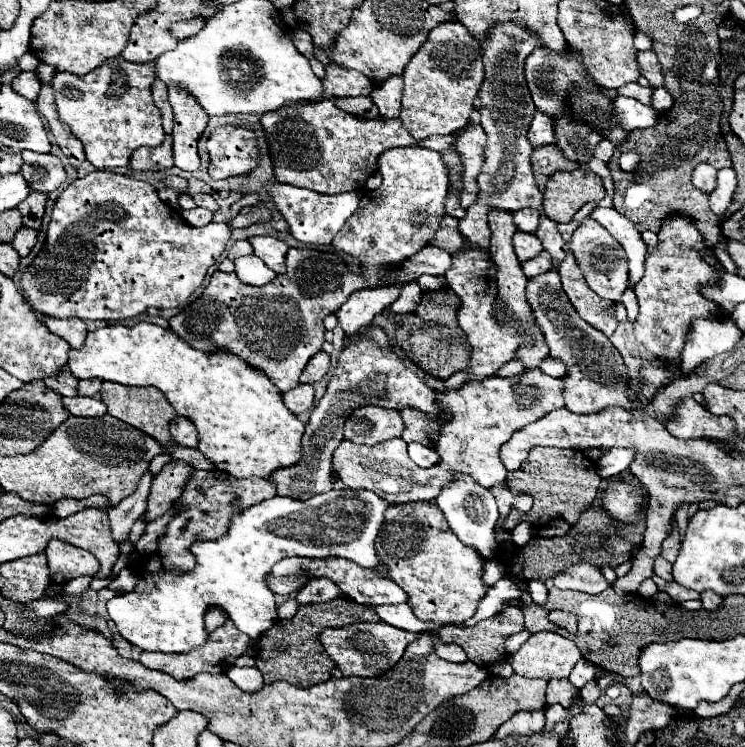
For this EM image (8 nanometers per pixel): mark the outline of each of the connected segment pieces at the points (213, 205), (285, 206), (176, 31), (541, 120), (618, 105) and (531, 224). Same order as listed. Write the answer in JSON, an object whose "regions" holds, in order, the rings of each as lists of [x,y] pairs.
{"regions":[[[[197,193],[197,195],[193,195],[193,199],[195,199],[195,203],[197,203],[199,207],[205,207],[205,209],[209,209],[209,211],[217,211],[217,209],[219,209],[217,201],[215,201],[209,193]]],[[[265,183],[265,191],[271,195],[277,211],[283,215],[285,223],[289,225],[291,235],[309,245],[331,245],[337,231],[345,225],[345,221],[355,213],[359,205],[359,193],[339,193],[339,195],[323,195],[311,189],[301,189],[297,185],[285,185],[285,183]]],[[[195,17],[195,19],[189,19],[189,21],[179,21],[179,23],[173,23],[173,25],[171,25],[171,33],[173,33],[179,41],[183,41],[183,39],[187,39],[187,37],[195,35],[201,27],[203,27],[201,17]]],[[[535,111],[535,117],[533,117],[531,129],[529,129],[529,139],[535,147],[555,143],[555,121],[553,121],[553,117],[549,117],[541,111]]],[[[615,97],[613,105],[617,111],[617,123],[623,129],[629,129],[629,131],[645,129],[645,127],[653,127],[657,123],[659,113],[651,105],[637,103],[637,99]]],[[[519,209],[513,211],[513,221],[521,231],[527,233],[535,233],[537,225],[539,225],[539,211],[537,209]]]]}

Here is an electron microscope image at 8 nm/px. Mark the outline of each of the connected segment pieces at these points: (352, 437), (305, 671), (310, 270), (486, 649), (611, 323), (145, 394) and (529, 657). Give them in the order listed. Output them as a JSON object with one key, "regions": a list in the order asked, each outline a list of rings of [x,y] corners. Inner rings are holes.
{"regions":[[[[365,405],[355,409],[345,421],[345,439],[357,445],[377,445],[401,437],[403,419],[395,409]]],[[[339,595],[329,603],[317,603],[317,605],[301,605],[301,609],[295,613],[293,619],[289,621],[277,621],[269,631],[265,631],[257,645],[257,669],[263,673],[265,683],[273,681],[287,681],[291,685],[299,687],[311,687],[323,681],[331,679],[331,669],[335,667],[335,661],[325,653],[323,645],[319,643],[319,635],[327,627],[341,627],[349,623],[363,623],[363,621],[381,621],[377,611],[373,607],[363,607],[355,603],[353,599]],[[279,647],[285,649],[279,649]]],[[[427,245],[425,249],[421,249],[411,259],[407,259],[395,271],[385,269],[385,271],[365,275],[361,271],[359,273],[349,271],[347,265],[343,263],[343,259],[337,257],[335,253],[325,253],[325,251],[317,251],[317,249],[289,249],[287,257],[285,257],[287,273],[275,277],[273,281],[269,281],[269,285],[263,285],[263,287],[245,285],[243,281],[239,281],[235,271],[233,273],[221,273],[221,271],[213,273],[209,277],[209,285],[205,287],[201,297],[197,297],[191,305],[187,305],[183,311],[179,311],[175,317],[171,317],[169,327],[183,341],[187,341],[193,349],[199,349],[203,353],[227,351],[227,353],[241,357],[249,365],[255,365],[255,369],[263,369],[263,373],[273,381],[273,385],[281,393],[287,393],[289,389],[293,389],[299,383],[299,375],[303,373],[307,361],[323,347],[323,333],[325,333],[323,319],[329,313],[335,313],[349,299],[349,295],[353,291],[363,289],[363,287],[383,285],[383,283],[397,285],[397,283],[415,281],[423,273],[443,275],[451,263],[453,263],[453,259],[447,251],[433,247],[433,245]]],[[[509,603],[499,615],[495,615],[491,619],[485,619],[485,621],[479,621],[473,627],[459,627],[459,625],[441,627],[439,639],[443,643],[457,643],[467,653],[469,661],[473,661],[473,663],[477,663],[481,667],[489,667],[489,665],[493,665],[493,661],[501,661],[501,659],[509,657],[509,653],[505,651],[505,639],[509,635],[513,635],[513,633],[523,631],[523,627],[525,627],[525,621],[523,621],[521,605]]],[[[568,252],[563,263],[559,267],[561,283],[569,301],[573,303],[575,311],[583,321],[587,321],[591,327],[599,329],[607,337],[613,335],[617,329],[615,319],[615,303],[601,299],[597,293],[589,289],[585,283],[585,277],[581,273],[575,257]]],[[[103,381],[103,389],[101,389],[101,399],[109,409],[109,415],[149,433],[151,437],[155,437],[161,445],[167,445],[171,441],[169,435],[169,423],[175,415],[179,415],[173,405],[169,405],[167,397],[157,389],[157,387],[125,387],[119,383],[109,383]]],[[[539,631],[509,657],[509,663],[517,675],[549,681],[569,677],[579,659],[581,651],[571,639],[553,631]]]]}

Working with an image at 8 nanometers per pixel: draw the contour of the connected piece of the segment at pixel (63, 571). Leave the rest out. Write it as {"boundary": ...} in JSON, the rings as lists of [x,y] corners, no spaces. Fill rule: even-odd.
{"boundary":[[[53,539],[47,549],[47,563],[49,563],[49,573],[51,581],[55,585],[65,585],[67,581],[79,577],[79,575],[97,575],[99,571],[99,561],[85,549],[77,549],[65,541]]]}

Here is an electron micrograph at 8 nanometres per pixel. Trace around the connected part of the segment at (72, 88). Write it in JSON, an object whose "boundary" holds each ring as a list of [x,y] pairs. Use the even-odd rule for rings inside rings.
{"boundary":[[[113,57],[113,61],[103,63],[101,67],[93,69],[91,73],[81,75],[81,77],[77,77],[75,73],[55,73],[51,87],[55,91],[55,105],[57,105],[59,119],[71,129],[71,135],[83,143],[87,159],[97,169],[129,165],[131,153],[137,147],[161,145],[165,131],[161,127],[161,113],[153,105],[153,99],[151,99],[151,83],[153,81],[155,81],[153,63],[129,63],[121,57]]]}

